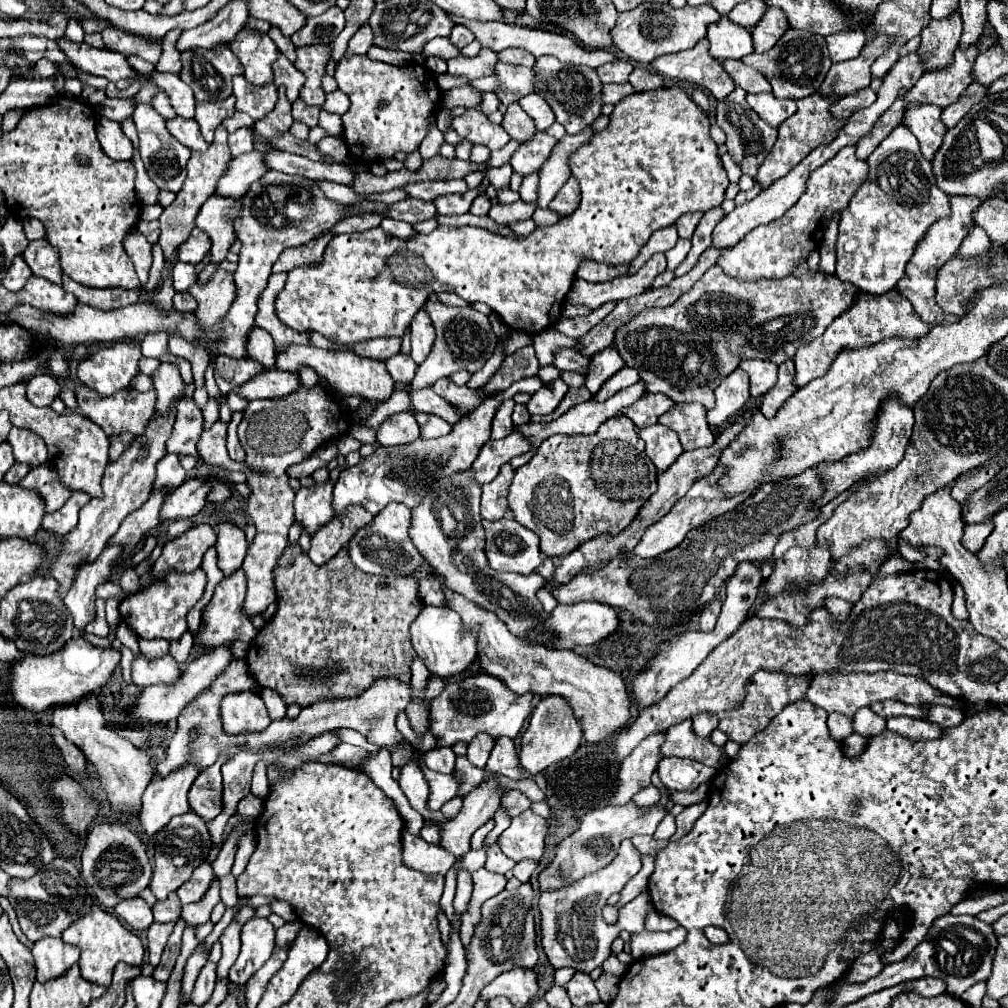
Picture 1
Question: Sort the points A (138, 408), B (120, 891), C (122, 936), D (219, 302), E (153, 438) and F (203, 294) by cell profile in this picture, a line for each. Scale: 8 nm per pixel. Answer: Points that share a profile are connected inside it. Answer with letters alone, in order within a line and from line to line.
A
B
C
D F
E

